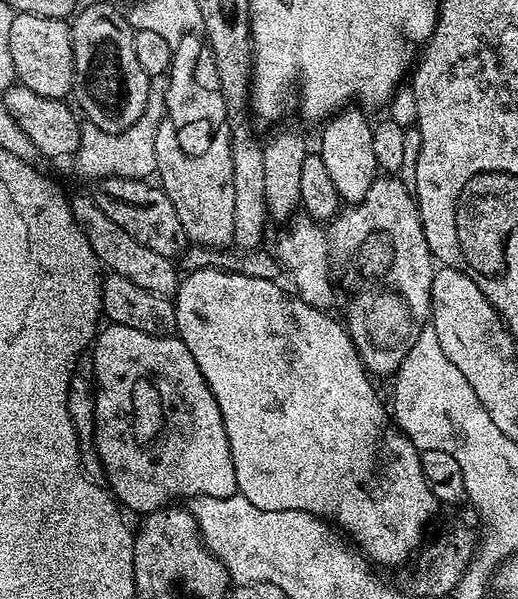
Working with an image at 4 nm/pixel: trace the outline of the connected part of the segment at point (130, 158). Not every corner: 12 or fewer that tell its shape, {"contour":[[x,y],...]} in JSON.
{"contour":[[151,81],[146,110],[125,132],[85,123],[74,154],[92,182],[156,170],[154,138],[165,81]]}

